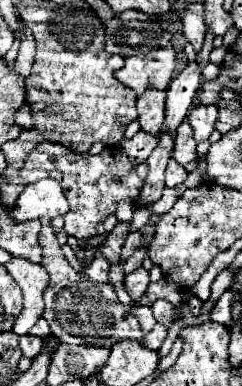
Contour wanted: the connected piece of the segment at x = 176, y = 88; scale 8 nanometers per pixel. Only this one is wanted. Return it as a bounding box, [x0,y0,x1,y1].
[161,31,213,131]

